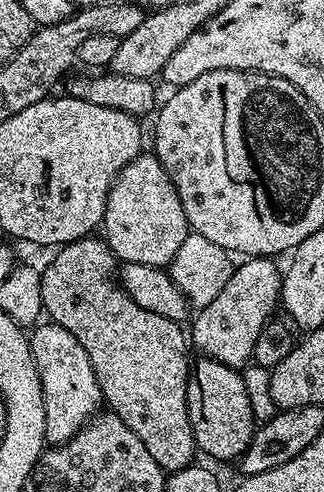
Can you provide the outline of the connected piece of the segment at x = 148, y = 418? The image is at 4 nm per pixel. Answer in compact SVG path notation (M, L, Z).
M90 236L68 242L54 254L57 255L41 274L41 302L49 313L46 315L67 328L67 332L83 344L83 352L87 352L87 360L91 360L95 380L99 380L104 405L117 414L119 420L139 436L139 440L143 440L143 448L155 456L155 464L159 464L162 470L172 472L194 465L196 458L193 457L198 457L199 451L187 408L191 346L186 331L185 334L181 331L182 323L167 320L167 316L159 316L159 312L147 312L147 308L139 308L139 304L131 300L120 281L114 280L119 260L110 252L104 237Z

